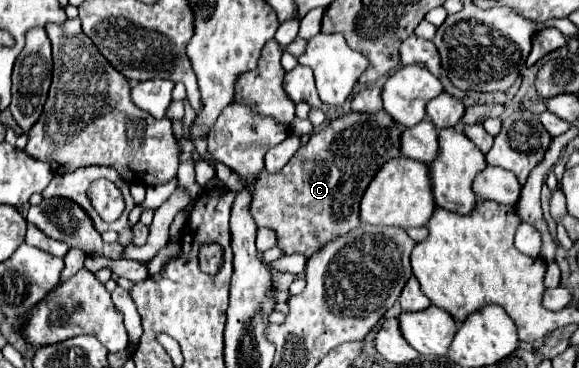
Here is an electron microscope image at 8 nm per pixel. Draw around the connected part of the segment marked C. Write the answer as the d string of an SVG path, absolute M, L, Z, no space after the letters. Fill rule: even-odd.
M384 110L370 116L348 112L312 134L306 146L276 174L262 170L254 180L250 214L256 226L268 226L278 234L278 248L286 254L314 254L328 240L350 232L360 224L358 202L370 178L390 158L400 156L402 126Z

